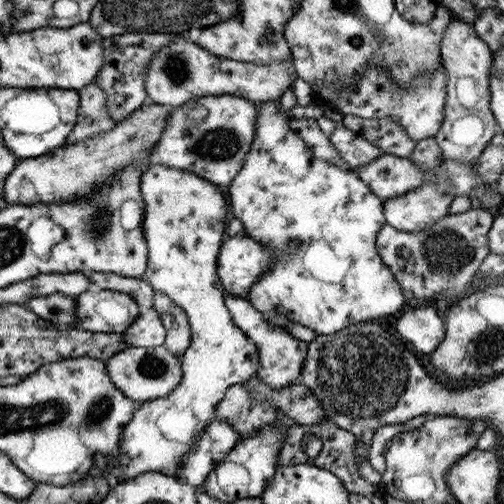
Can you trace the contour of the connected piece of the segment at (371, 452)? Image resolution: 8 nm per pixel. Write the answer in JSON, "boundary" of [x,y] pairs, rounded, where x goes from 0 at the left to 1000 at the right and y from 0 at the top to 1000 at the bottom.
{"boundary":[[[823,825],[823,829],[815,829],[815,833],[808,833],[808,837],[796,837],[796,841],[752,845],[738,861],[736,877],[730,885],[730,919],[738,925],[738,931],[756,940],[764,925],[762,893],[766,881],[776,871],[784,871],[790,861],[825,853],[831,845],[837,845],[845,833],[845,825]]]}

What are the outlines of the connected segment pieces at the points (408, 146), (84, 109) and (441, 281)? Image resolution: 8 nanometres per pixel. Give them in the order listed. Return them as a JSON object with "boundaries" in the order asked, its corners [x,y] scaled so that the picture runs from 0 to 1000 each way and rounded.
{"boundaries":[[[[704,228],[679,230],[675,244],[688,258],[722,274],[758,306],[804,313],[819,300],[821,278],[808,270],[806,258],[774,234],[722,236]]],[[[181,163],[153,181],[153,234],[133,268],[133,284],[151,284],[190,266],[216,262],[226,252],[226,242],[210,220],[208,185],[196,171]]],[[[933,413],[917,423],[885,425],[857,444],[849,456],[796,460],[764,442],[742,472],[744,496],[756,520],[772,534],[782,558],[796,573],[802,603],[812,609],[857,603],[867,591],[903,597],[933,577],[933,562],[948,540],[954,518],[970,502],[964,464],[976,442],[976,429],[958,415]]]]}

